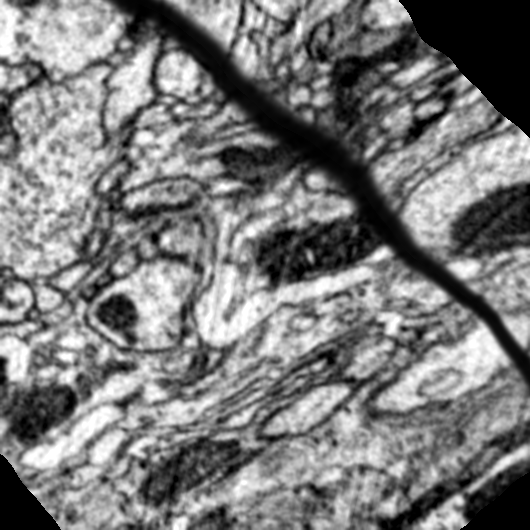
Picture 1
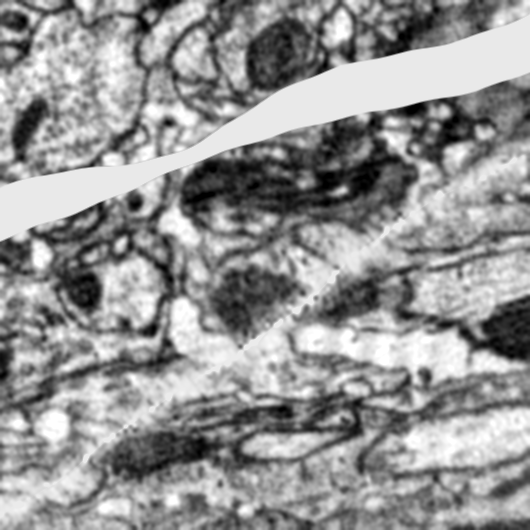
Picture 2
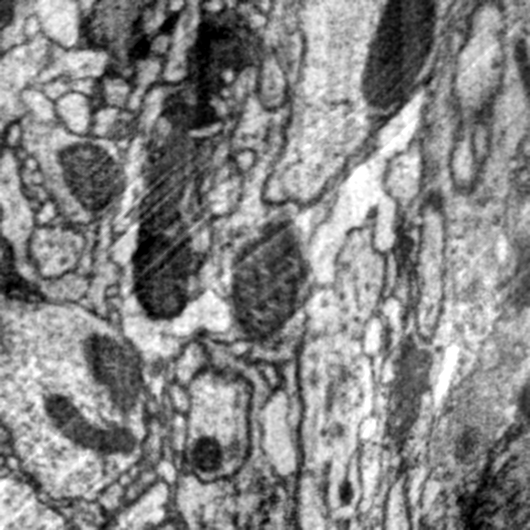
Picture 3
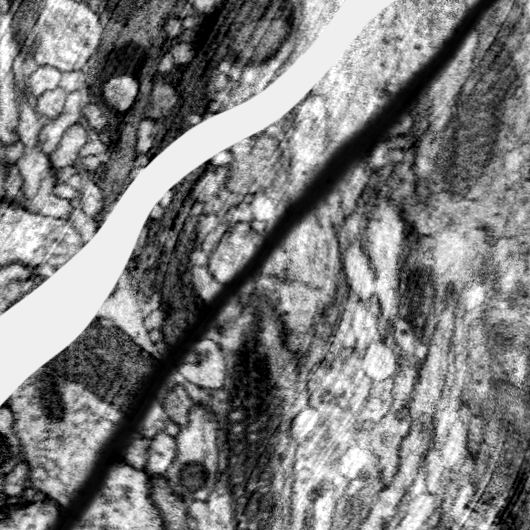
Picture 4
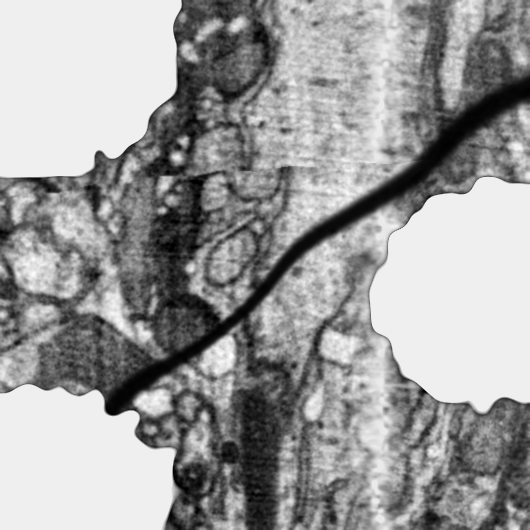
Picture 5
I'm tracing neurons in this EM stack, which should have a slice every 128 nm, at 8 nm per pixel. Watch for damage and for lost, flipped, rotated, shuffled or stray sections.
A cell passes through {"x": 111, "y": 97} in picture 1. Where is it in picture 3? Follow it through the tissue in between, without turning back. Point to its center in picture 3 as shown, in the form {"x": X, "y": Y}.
{"x": 18, "y": 219}

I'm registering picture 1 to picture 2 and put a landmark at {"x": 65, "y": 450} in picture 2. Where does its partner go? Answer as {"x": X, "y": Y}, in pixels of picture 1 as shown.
{"x": 135, "y": 465}

